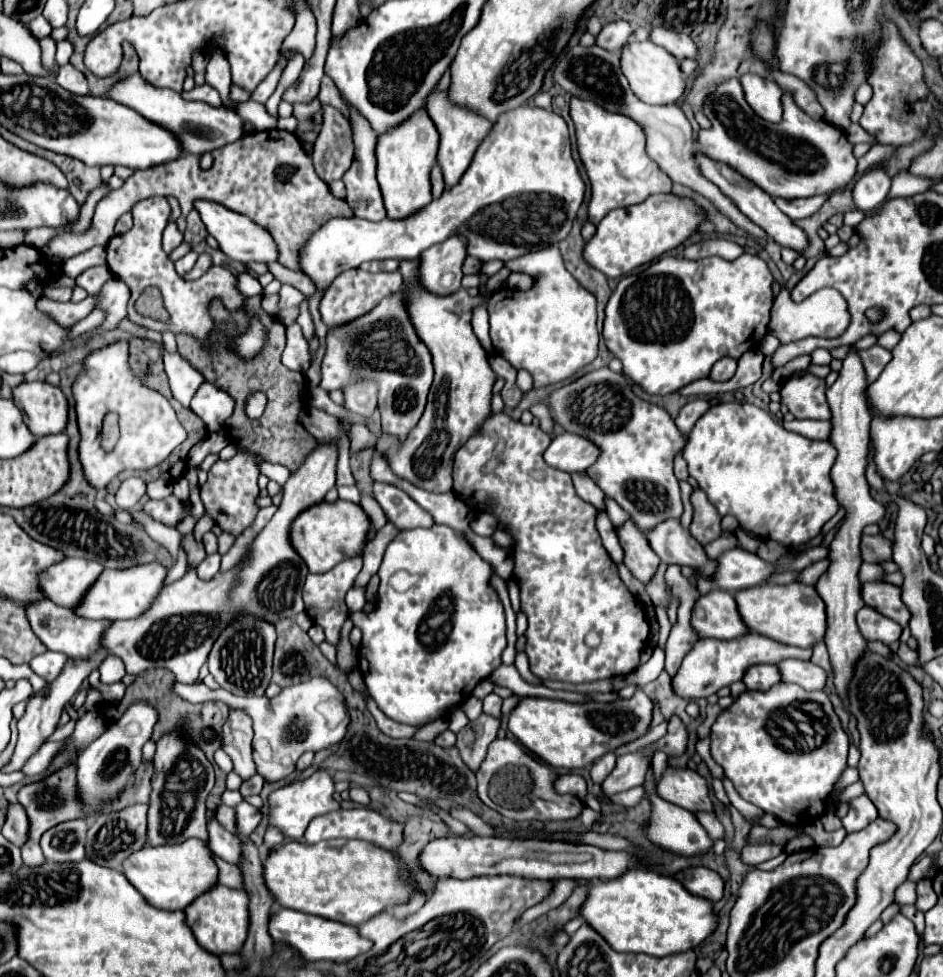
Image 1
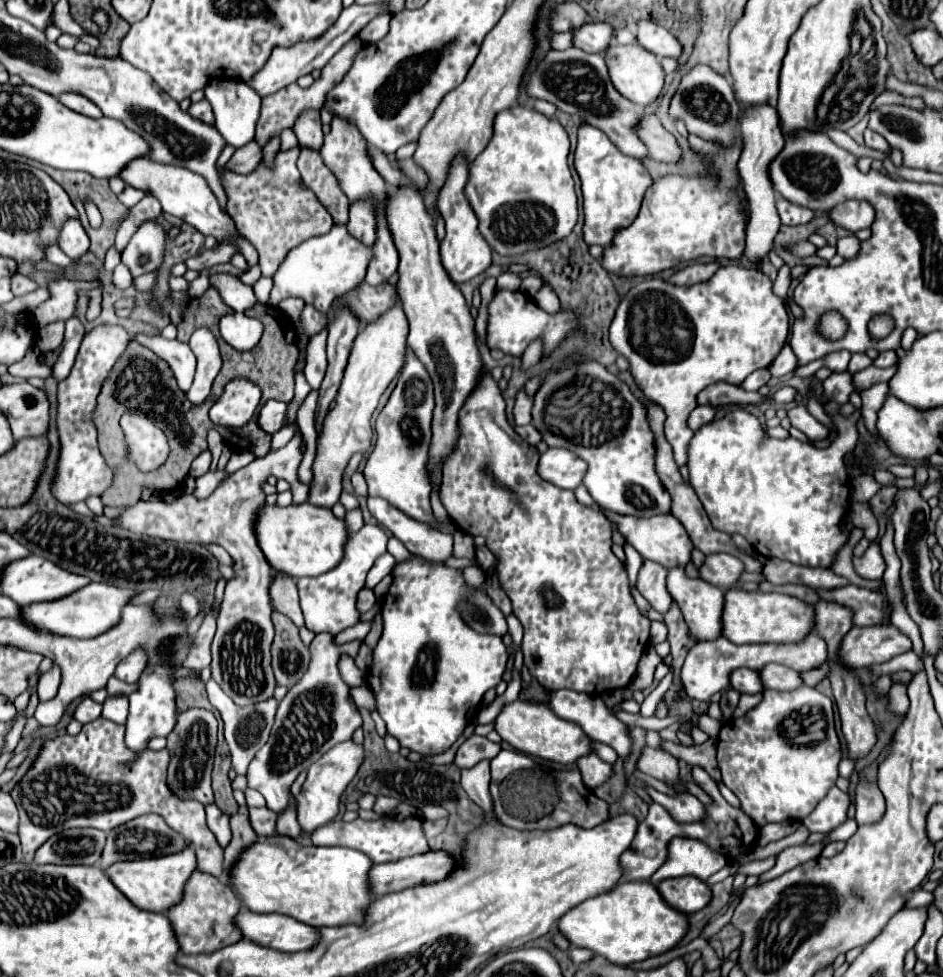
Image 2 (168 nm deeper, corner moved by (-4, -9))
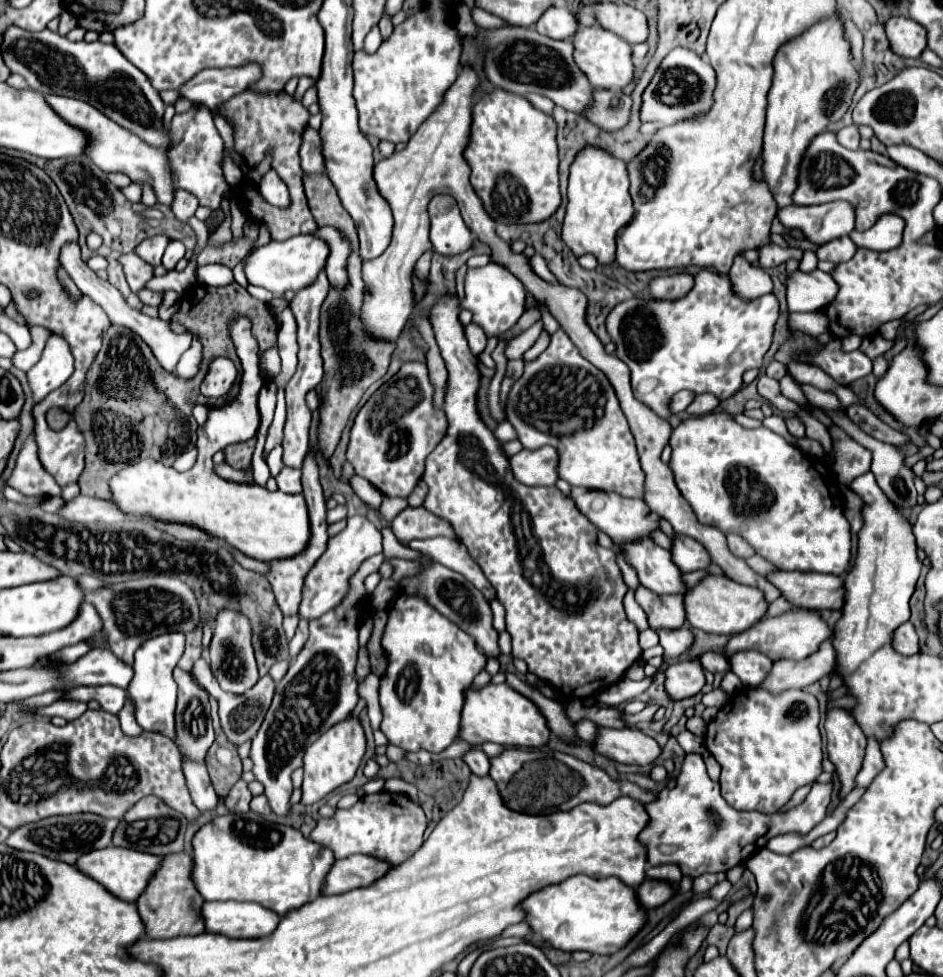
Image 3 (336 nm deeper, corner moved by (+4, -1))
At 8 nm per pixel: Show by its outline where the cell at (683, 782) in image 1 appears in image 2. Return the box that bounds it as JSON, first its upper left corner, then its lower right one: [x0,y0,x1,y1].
[637,746,679,784]

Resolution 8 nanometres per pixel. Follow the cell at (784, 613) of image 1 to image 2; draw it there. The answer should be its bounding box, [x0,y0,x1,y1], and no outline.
[721,588,811,644]

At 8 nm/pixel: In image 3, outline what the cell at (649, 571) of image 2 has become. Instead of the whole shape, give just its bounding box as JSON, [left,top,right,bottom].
[635,584,685,628]

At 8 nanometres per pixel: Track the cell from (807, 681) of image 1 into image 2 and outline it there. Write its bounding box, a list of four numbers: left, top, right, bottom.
[759,664,803,690]

